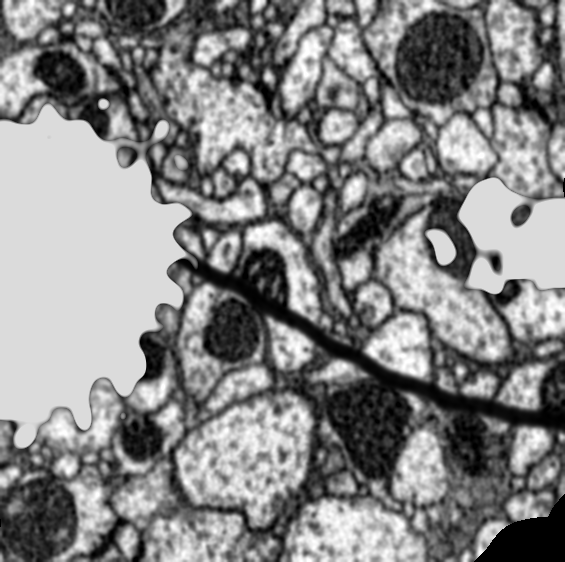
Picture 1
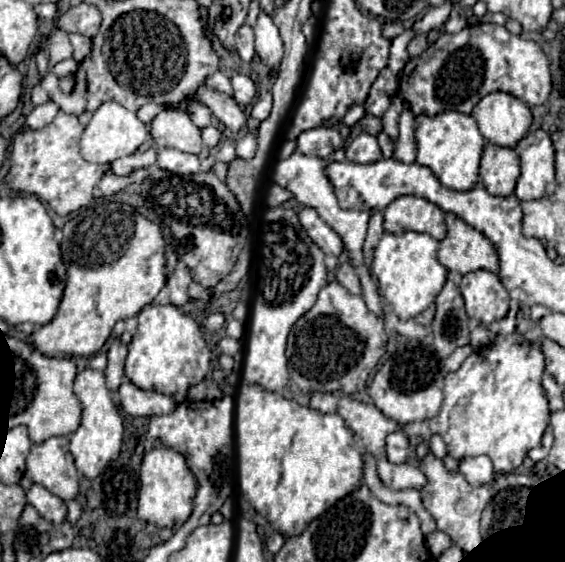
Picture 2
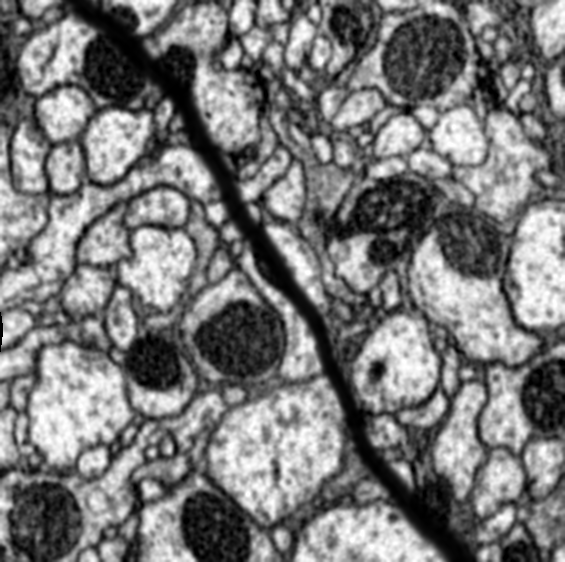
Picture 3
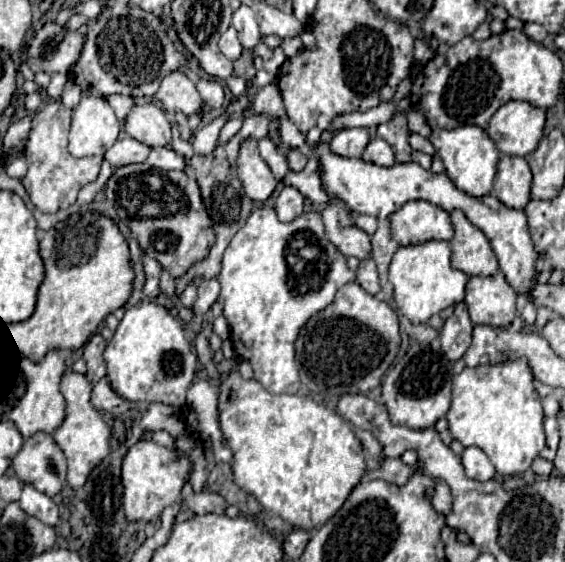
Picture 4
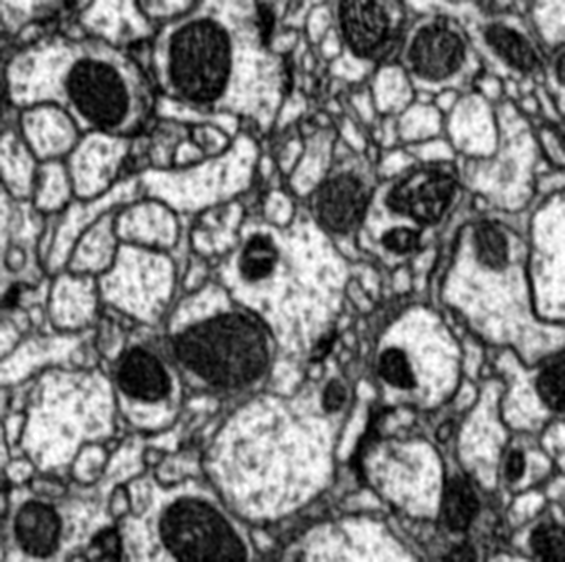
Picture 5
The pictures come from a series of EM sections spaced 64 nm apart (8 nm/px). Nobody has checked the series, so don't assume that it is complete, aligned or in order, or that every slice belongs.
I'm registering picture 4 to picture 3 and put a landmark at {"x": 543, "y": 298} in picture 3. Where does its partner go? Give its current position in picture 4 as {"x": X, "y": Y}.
{"x": 10, "y": 291}

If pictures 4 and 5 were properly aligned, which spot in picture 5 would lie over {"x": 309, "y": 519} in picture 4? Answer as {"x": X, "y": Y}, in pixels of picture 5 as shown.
{"x": 255, "y": 519}

